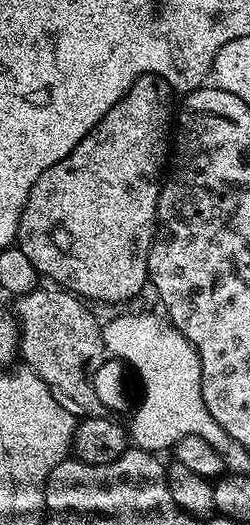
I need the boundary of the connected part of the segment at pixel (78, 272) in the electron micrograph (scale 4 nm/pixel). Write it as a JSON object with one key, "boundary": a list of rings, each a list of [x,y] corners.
{"boundary":[[[158,75],[139,77],[133,83],[133,87],[129,87],[126,95],[105,115],[105,119],[101,119],[101,123],[97,123],[95,129],[89,131],[85,135],[85,139],[81,139],[81,143],[77,143],[77,147],[73,147],[73,151],[69,155],[65,155],[65,159],[53,163],[53,167],[46,169],[37,179],[37,183],[33,183],[33,191],[29,191],[29,199],[21,211],[17,248],[25,251],[25,256],[29,258],[29,263],[33,263],[33,267],[39,272],[40,278],[47,280],[48,277],[51,280],[48,282],[58,283],[62,288],[86,299],[88,302],[104,301],[107,305],[115,305],[118,301],[127,301],[130,297],[137,296],[142,291],[143,285],[145,289],[149,281],[146,252],[155,239],[161,170],[169,161],[169,138],[173,133],[173,101],[171,105],[171,97],[173,98],[173,90],[163,77]]]}

